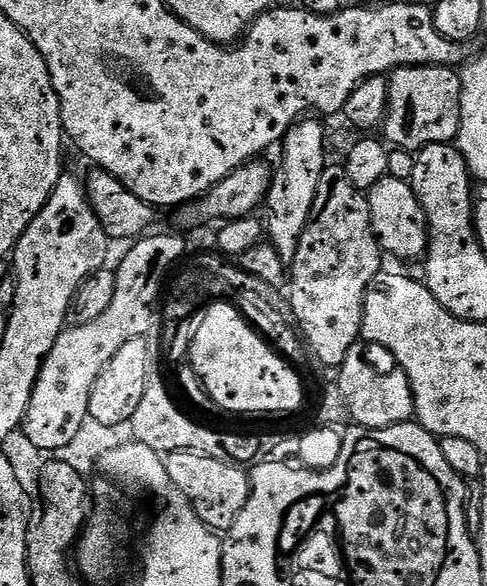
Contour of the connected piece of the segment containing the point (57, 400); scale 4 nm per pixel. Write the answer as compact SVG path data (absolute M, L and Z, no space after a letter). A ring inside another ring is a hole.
M156 233L135 240L127 248L131 249L123 255L122 262L116 265L114 275L116 295L112 295L112 304L105 309L104 315L92 319L92 323L83 325L74 323L63 329L62 334L56 339L52 351L42 362L40 375L36 379L32 399L28 399L28 411L24 415L20 430L21 436L26 436L28 444L35 445L38 449L68 448L81 435L82 428L88 425L90 415L88 399L92 399L92 387L96 387L96 379L100 379L104 367L108 367L108 363L112 363L112 359L116 359L116 351L120 351L120 347L124 347L124 343L137 337L146 337L149 334L149 329L154 325L154 317L156 321L156 310L159 308L158 292L161 289L163 292L164 282L167 280L166 272L170 268L173 270L187 256L184 238L177 237L174 233Z

